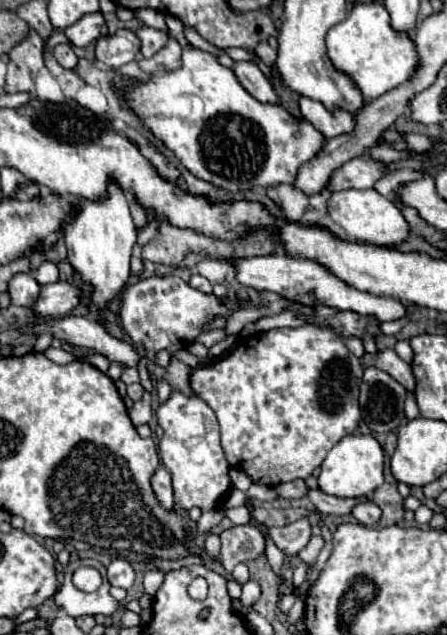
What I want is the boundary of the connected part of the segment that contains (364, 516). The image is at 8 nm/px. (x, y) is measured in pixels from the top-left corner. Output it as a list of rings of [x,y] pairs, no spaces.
[[[361,502],[361,504],[357,504],[357,506],[353,506],[353,510],[351,510],[351,514],[361,522],[361,524],[365,524],[365,526],[373,526],[373,524],[377,524],[379,522],[379,518],[381,518],[381,510],[379,510],[379,506],[375,504],[375,502]]]

